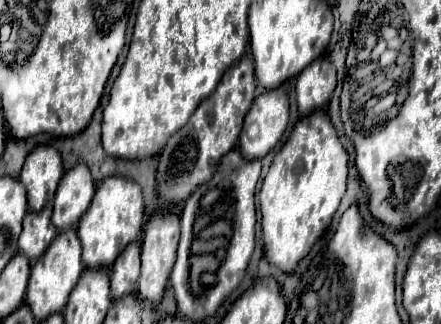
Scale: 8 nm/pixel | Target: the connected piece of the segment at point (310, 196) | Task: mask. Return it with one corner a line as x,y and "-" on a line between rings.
314,111
314,115
302,117
294,125
288,141
274,155
260,189
264,253
272,265
292,273
300,259
308,255
340,205
346,191
346,173
348,153
338,141
328,113

